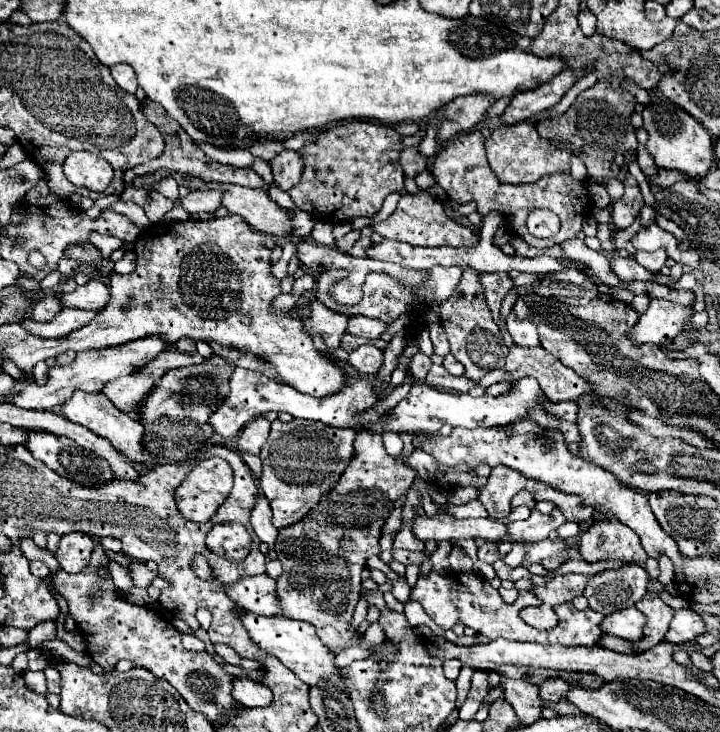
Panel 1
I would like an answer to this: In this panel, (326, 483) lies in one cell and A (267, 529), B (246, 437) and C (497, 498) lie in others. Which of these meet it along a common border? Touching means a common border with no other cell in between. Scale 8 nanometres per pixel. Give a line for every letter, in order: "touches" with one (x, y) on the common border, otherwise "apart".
A: touches (270, 508)
B: touches (265, 440)
C: apart

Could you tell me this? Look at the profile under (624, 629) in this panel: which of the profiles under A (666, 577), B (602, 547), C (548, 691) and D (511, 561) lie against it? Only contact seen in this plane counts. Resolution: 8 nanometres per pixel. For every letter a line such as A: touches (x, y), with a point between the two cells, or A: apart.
A: apart
B: apart
C: apart
D: apart

